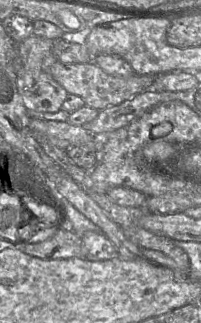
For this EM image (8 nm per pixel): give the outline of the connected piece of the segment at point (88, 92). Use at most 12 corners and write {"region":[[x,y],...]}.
{"region":[[56,61],[51,76],[101,111],[147,91],[153,75],[112,76]]}

